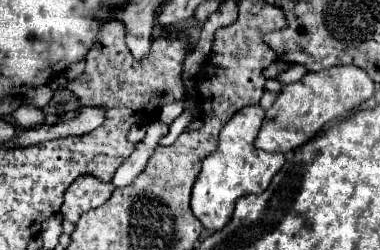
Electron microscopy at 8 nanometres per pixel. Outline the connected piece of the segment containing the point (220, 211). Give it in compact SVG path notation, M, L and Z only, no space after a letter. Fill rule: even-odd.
M244 106L238 110L220 130L218 148L208 158L202 160L200 174L192 188L190 208L194 216L208 230L222 230L234 212L234 204L240 196L260 194L268 188L274 174L284 166L282 154L268 154L254 146L254 138L264 120L264 110L260 106Z

